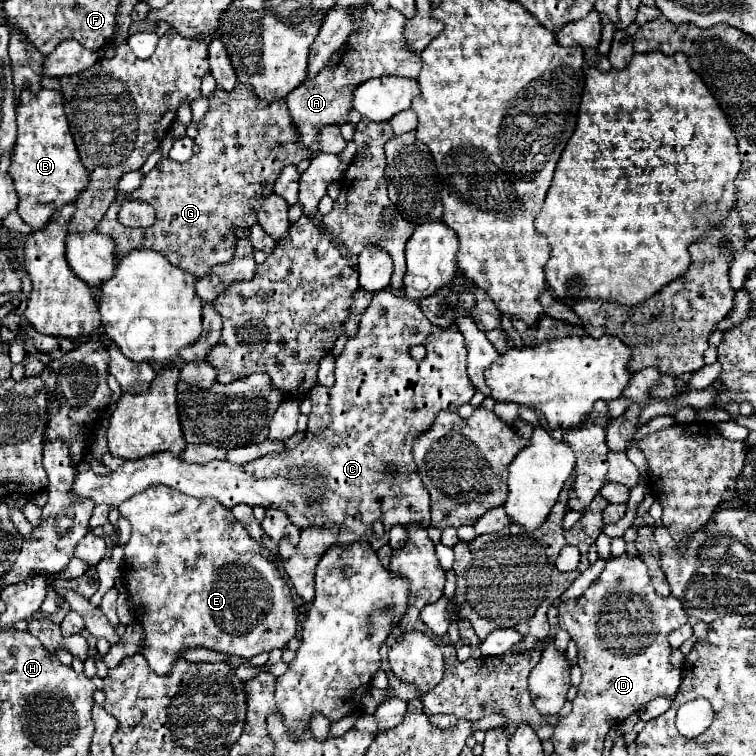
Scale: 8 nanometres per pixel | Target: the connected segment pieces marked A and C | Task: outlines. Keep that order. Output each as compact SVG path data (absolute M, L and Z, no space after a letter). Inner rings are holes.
M370 6L364 8L364 24L358 32L350 34L346 44L330 58L328 66L322 72L292 90L286 96L286 104L290 110L292 124L298 132L296 144L300 146L316 146L316 130L324 124L344 124L348 120L348 110L352 108L352 92L358 84L370 80L372 76L386 76L386 74L400 74L408 78L418 78L422 70L422 58L418 52L410 50L404 38L404 24L406 18L394 8L386 12L374 12Z
M382 290L376 300L366 308L360 320L358 334L346 342L346 348L336 358L336 382L334 386L316 384L308 398L312 402L312 412L308 414L306 436L300 446L292 452L270 454L250 462L248 466L236 466L232 462L212 460L208 464L192 464L168 452L150 454L148 458L128 460L118 470L96 476L92 470L80 472L72 484L72 498L82 500L88 498L94 504L120 506L130 496L144 492L152 484L164 484L168 488L180 490L194 498L214 498L220 504L232 508L236 504L248 506L264 506L284 510L290 522L298 528L308 526L332 526L338 524L340 536L338 544L352 544L356 540L370 542L374 550L388 542L388 532L394 524L410 524L420 522L422 526L430 526L430 496L424 488L422 480L416 474L416 464L412 460L412 440L432 426L436 414L440 410L458 412L458 408L470 402L474 394L474 386L466 374L466 348L460 332L450 328L434 326L420 310L418 302L404 300L404 296L394 296ZM426 342L426 358L414 360L410 356L410 348L414 344ZM388 466L398 470L396 478L388 478L384 472ZM382 522L384 534L375 537L372 524Z

